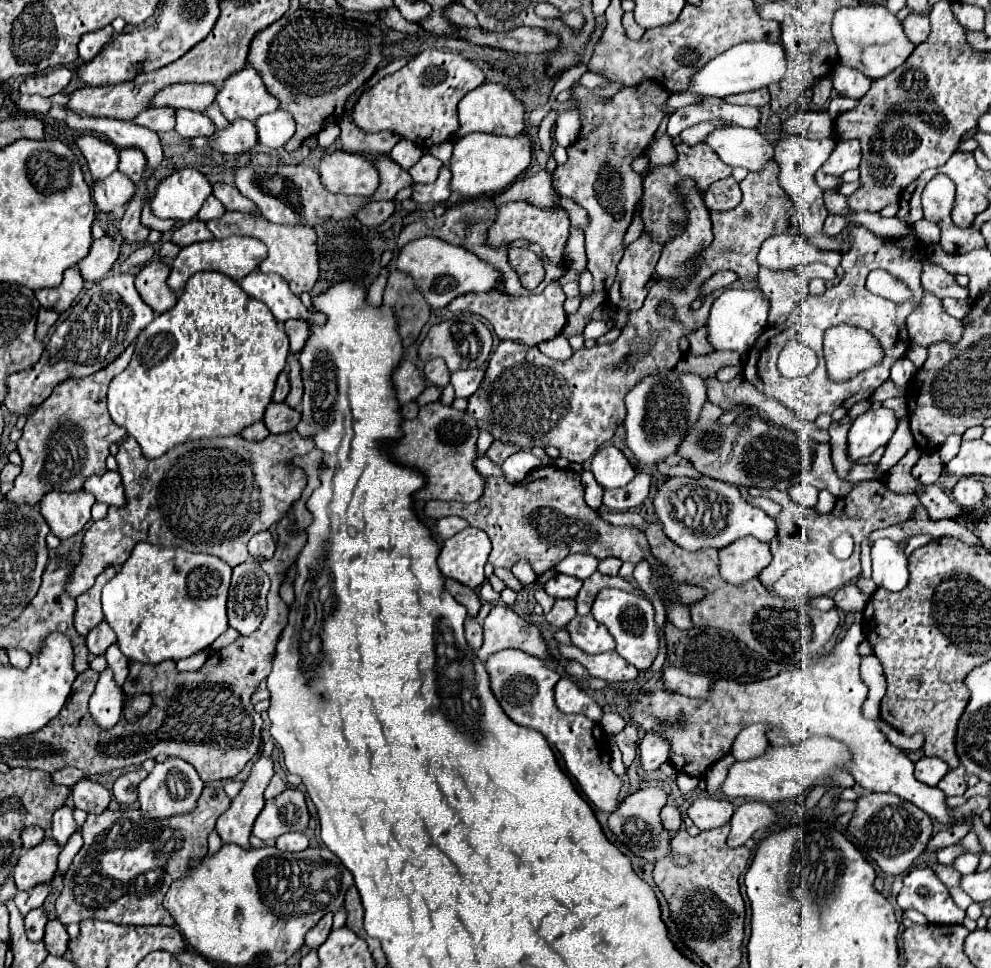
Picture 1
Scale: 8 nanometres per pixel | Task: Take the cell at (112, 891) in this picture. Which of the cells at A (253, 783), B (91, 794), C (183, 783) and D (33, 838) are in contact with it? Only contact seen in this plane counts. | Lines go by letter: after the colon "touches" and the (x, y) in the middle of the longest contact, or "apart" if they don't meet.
A: touches (222, 813)
B: touches (98, 814)
C: touches (172, 815)
D: apart

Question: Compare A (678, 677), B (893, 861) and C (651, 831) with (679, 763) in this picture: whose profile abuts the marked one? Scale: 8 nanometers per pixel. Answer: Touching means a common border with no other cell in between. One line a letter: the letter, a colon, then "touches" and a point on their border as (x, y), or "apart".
A: touches (688, 695)
B: touches (903, 799)
C: apart

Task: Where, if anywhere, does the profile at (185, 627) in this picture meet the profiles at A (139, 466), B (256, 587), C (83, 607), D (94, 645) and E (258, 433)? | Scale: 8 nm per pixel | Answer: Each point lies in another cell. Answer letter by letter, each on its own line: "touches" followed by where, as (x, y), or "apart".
A: touches (175, 547)
B: touches (226, 597)
C: touches (101, 592)
D: touches (111, 629)
E: apart

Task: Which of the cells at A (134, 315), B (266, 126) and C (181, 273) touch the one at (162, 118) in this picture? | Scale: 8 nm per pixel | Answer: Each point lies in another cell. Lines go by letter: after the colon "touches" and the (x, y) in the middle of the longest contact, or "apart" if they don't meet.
A: apart
B: apart
C: apart

